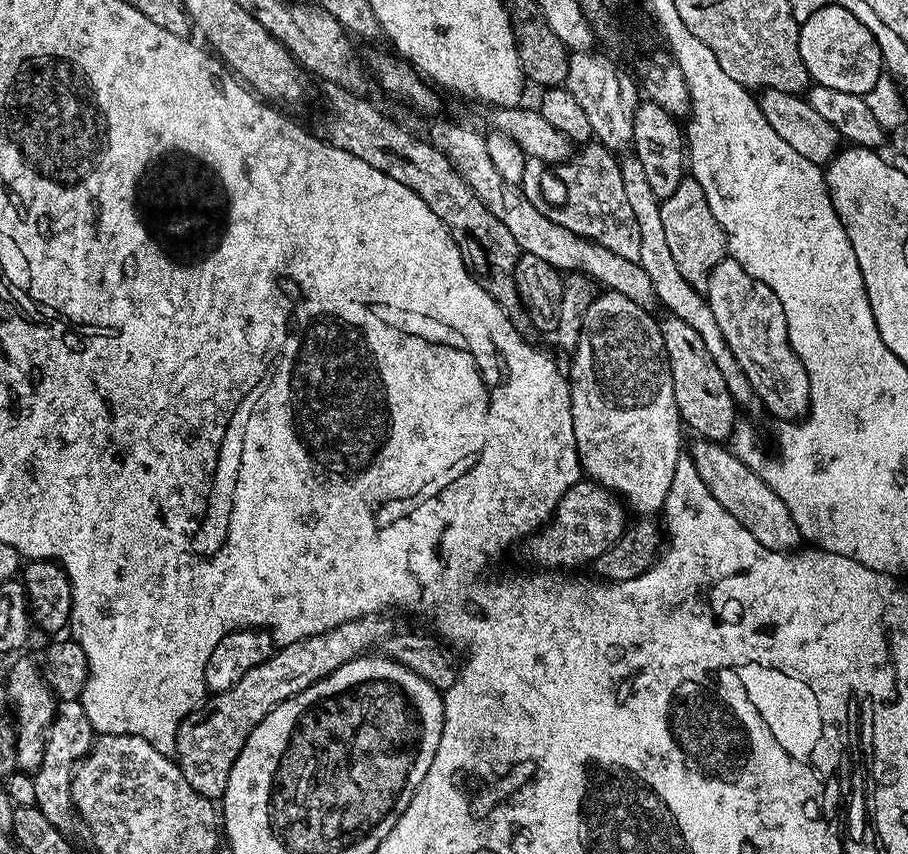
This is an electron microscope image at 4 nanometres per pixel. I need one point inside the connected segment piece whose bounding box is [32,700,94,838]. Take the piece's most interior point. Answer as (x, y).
(70, 737)

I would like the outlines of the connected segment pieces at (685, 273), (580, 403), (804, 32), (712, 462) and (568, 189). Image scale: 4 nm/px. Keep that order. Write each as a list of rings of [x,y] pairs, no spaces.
[[[683,178],[678,188],[660,206],[662,210],[662,226],[666,230],[666,243],[670,245],[670,254],[674,254],[674,262],[678,262],[678,270],[686,282],[695,288],[704,290],[708,287],[708,279],[718,266],[729,255],[728,235],[722,226],[710,214],[710,206],[702,194],[702,186],[691,178]]]
[[[601,291],[596,300],[590,302],[586,318],[582,318],[578,346],[570,354],[572,425],[581,469],[603,488],[619,494],[631,511],[633,508],[640,512],[636,514],[656,514],[663,509],[670,482],[674,482],[678,458],[682,455],[682,421],[674,402],[674,384],[668,372],[664,335],[660,333],[660,324],[652,314],[649,309],[622,294]]]
[[[835,2],[801,21],[799,54],[813,83],[855,96],[866,96],[884,74],[881,50],[872,32],[852,12]]]
[[[703,438],[693,441],[690,455],[698,470],[698,478],[706,482],[706,490],[710,490],[710,494],[722,502],[724,509],[742,522],[757,544],[769,552],[785,554],[802,544],[798,526],[794,526],[794,518],[790,518],[790,510],[786,510],[786,502],[782,502],[782,498],[778,498],[778,494],[774,494],[774,490],[770,490],[770,486],[766,486],[758,474],[750,471],[723,443]]]
[[[588,142],[581,148],[584,148],[581,152],[579,149],[571,158],[555,165],[551,171],[544,170],[540,176],[539,199],[548,217],[566,226],[566,230],[606,246],[606,250],[614,250],[614,254],[622,254],[622,258],[639,261],[638,222],[634,222],[634,210],[630,210],[622,186],[621,161],[615,160],[612,157],[615,155],[599,142]]]

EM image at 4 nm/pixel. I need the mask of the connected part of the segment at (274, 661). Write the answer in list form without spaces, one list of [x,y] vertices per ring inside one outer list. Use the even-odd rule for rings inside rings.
[[[387,615],[359,616],[357,620],[344,622],[329,632],[314,634],[305,640],[283,645],[262,666],[254,666],[230,690],[215,693],[212,700],[205,699],[196,711],[180,723],[176,735],[174,759],[179,764],[186,782],[206,799],[219,801],[226,794],[226,782],[230,782],[230,770],[246,746],[246,738],[270,714],[270,710],[297,696],[316,680],[326,678],[338,666],[356,660],[390,635],[394,627]],[[372,647],[372,648],[370,648]]]

